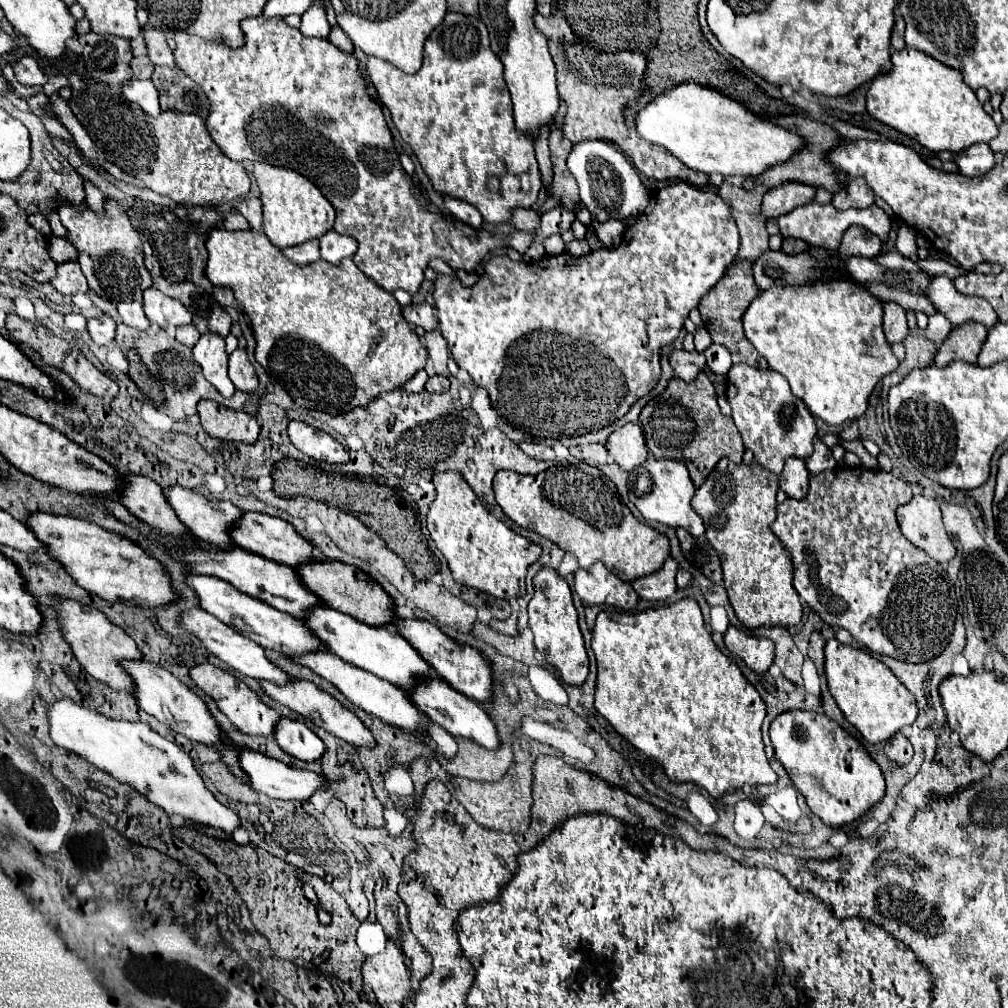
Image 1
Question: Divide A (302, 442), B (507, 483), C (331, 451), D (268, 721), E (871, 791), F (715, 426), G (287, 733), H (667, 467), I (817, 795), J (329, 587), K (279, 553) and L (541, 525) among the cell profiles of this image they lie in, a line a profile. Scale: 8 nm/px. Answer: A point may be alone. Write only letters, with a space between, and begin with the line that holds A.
A C
B L
D
E I
F
G
H
J
K

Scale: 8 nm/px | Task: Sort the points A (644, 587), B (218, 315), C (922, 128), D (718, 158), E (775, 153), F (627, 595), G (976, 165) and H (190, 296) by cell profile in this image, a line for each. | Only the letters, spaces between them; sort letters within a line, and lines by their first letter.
A
B H
C
D E
F
G

